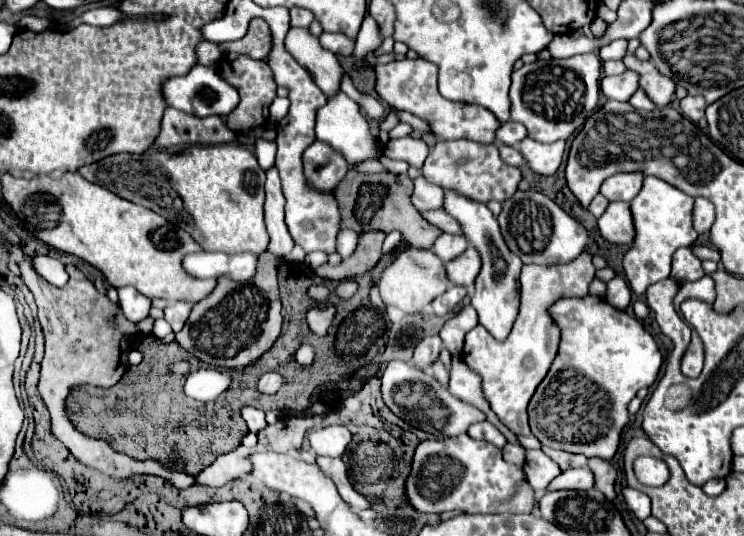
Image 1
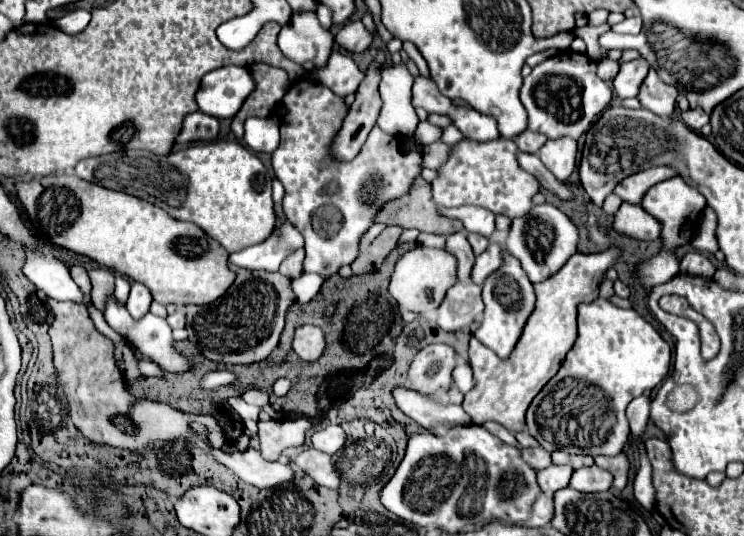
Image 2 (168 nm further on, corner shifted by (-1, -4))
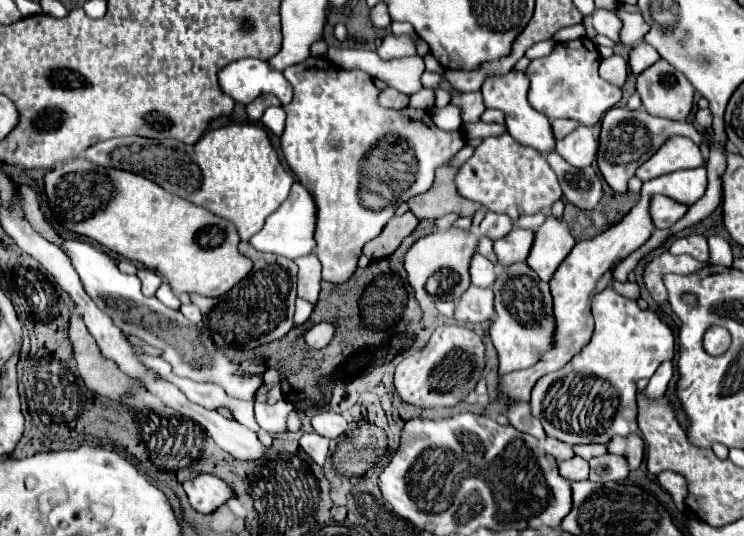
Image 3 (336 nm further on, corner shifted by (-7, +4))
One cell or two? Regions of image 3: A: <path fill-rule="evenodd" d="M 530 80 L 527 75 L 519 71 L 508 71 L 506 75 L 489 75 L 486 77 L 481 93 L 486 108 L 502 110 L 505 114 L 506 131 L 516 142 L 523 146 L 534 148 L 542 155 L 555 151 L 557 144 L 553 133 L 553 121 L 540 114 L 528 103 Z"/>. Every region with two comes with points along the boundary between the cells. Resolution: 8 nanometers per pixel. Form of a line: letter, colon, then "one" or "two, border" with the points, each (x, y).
A: one

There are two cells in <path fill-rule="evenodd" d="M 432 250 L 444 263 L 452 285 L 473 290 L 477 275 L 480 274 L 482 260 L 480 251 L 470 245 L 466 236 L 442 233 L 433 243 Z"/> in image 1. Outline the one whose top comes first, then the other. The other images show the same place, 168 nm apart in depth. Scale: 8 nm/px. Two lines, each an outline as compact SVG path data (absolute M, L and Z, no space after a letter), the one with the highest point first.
M442 233L433 243L432 250L443 263L448 263L464 254L470 242L464 235Z
M470 245L464 254L444 265L452 285L460 285L471 291L482 266L480 251Z

